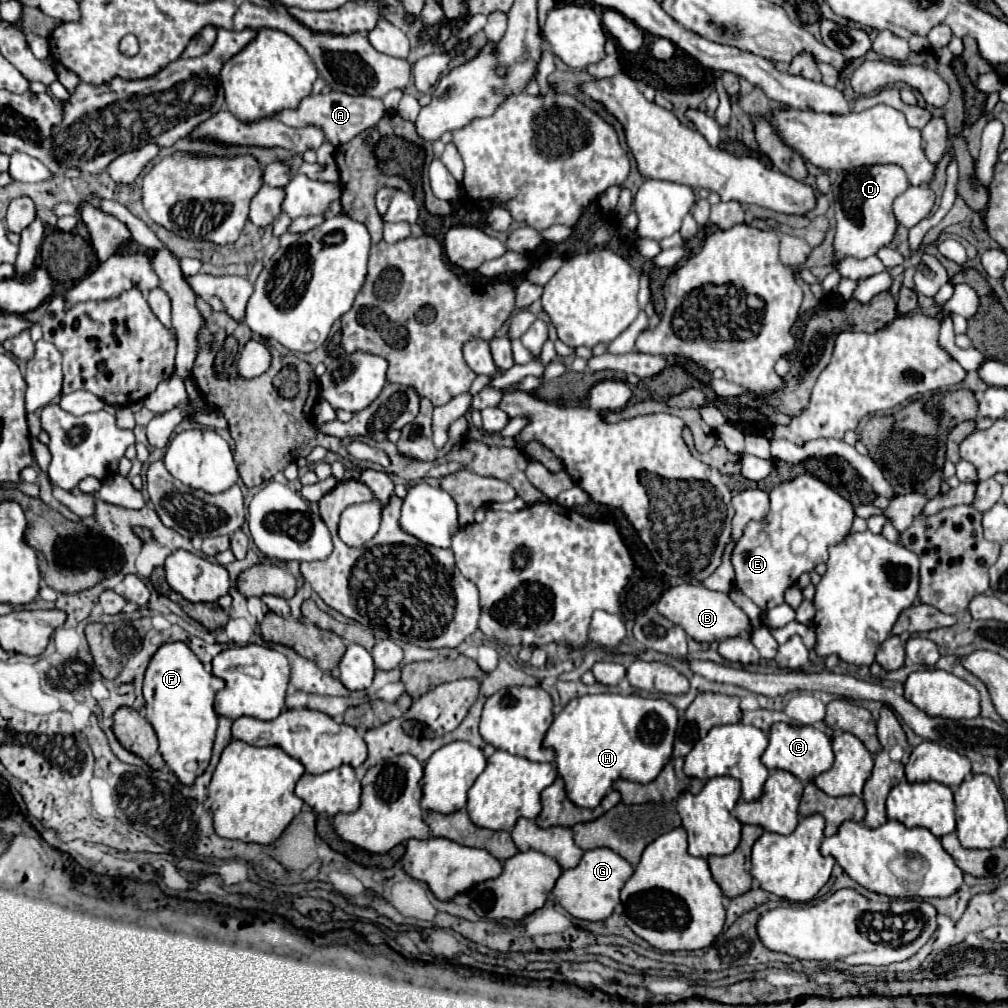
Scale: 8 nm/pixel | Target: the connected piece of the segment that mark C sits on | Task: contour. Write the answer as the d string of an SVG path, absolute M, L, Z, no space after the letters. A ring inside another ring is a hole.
M776 723L770 729L768 739L770 739L770 745L762 755L762 763L768 769L790 771L800 781L814 781L820 773L828 771L834 763L834 753L832 753L832 745L830 745L828 735L810 727L810 725L794 727L794 725L788 725L788 723Z

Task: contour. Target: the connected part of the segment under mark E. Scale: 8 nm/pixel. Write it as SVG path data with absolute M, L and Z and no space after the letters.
M804 473L790 481L782 481L770 491L770 509L762 523L750 521L742 539L738 539L732 551L732 565L736 571L736 587L750 597L762 611L768 611L780 603L784 603L784 591L796 585L802 573L812 571L818 563L826 563L828 547L840 543L844 535L850 531L854 521L854 507L844 497L840 497L834 489L830 489L820 479Z

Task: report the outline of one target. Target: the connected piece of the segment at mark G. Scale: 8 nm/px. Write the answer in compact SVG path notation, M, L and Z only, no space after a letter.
M602 847L586 851L578 867L562 871L560 879L556 881L552 895L556 901L576 919L588 919L588 921L604 921L612 915L614 907L620 903L620 889L634 875L632 865L622 859L618 853Z

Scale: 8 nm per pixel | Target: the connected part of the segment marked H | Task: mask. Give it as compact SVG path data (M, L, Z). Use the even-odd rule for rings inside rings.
M600 693L584 695L570 701L564 711L550 725L544 745L556 751L556 767L566 783L568 799L578 807L598 807L616 779L628 779L634 783L654 781L662 767L672 757L674 735L678 727L678 709L666 699L644 699L640 695Z

